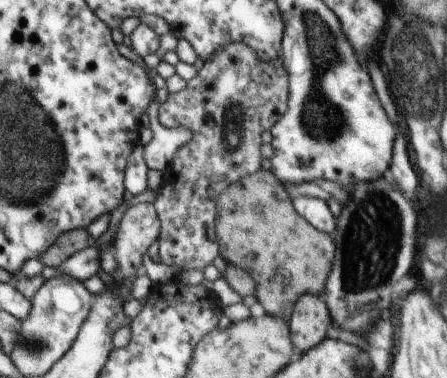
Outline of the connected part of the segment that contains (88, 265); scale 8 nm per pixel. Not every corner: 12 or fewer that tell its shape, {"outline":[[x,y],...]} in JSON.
{"outline":[[91,243],[64,260],[44,267],[41,276],[67,275],[83,282],[97,275],[100,250]]}

